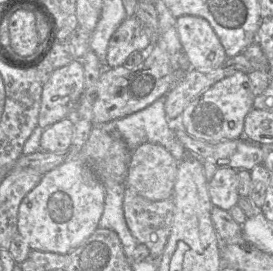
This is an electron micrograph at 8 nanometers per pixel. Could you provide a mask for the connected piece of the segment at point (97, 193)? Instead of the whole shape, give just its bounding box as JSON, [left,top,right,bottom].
[18,159,105,254]

